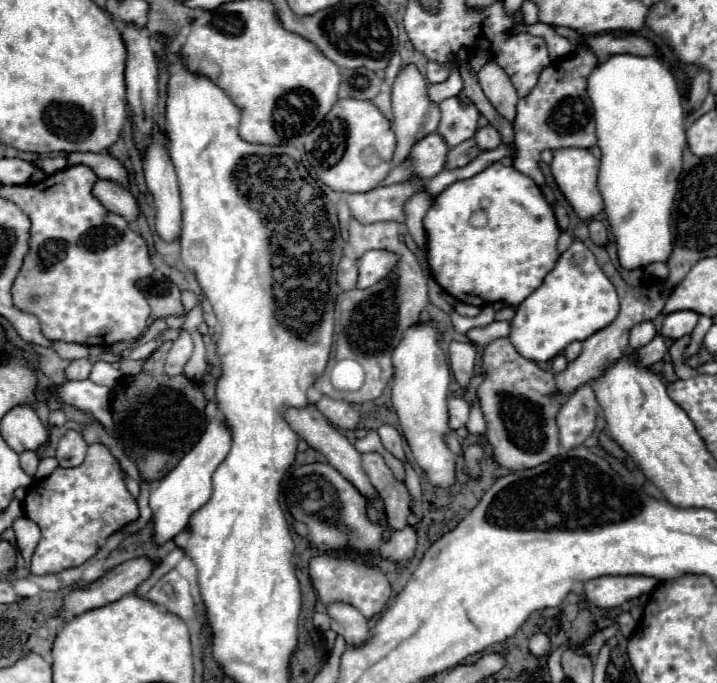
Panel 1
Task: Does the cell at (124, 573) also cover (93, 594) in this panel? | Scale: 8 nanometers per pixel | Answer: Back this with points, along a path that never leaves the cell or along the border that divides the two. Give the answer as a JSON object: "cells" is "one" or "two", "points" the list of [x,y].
{"cells":"one","points":[[108,585]]}

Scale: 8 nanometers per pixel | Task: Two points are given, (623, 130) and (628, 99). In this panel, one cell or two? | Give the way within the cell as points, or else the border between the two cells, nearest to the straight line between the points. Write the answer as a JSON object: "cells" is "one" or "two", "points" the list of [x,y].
{"cells":"one","points":[[627,115]]}

